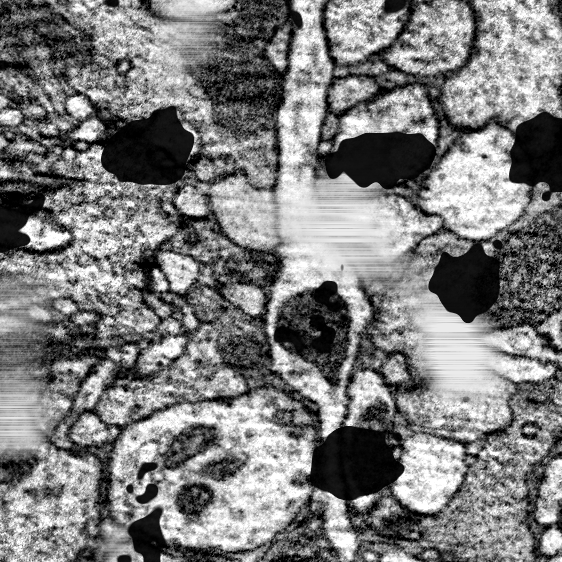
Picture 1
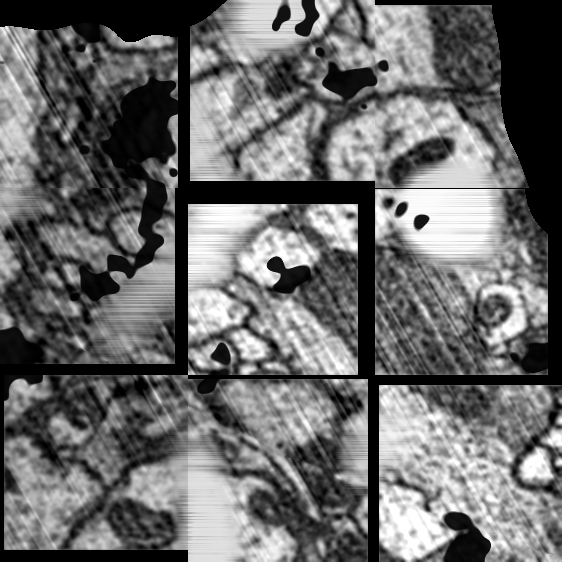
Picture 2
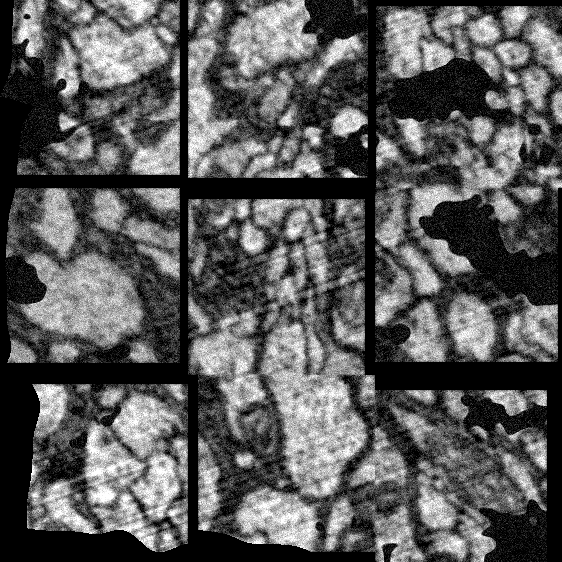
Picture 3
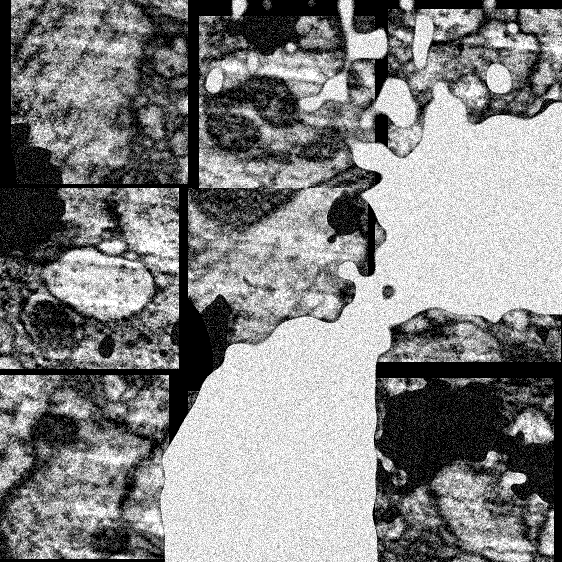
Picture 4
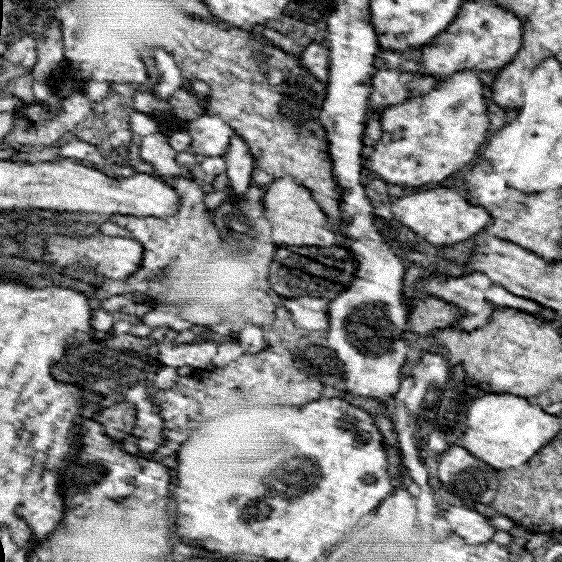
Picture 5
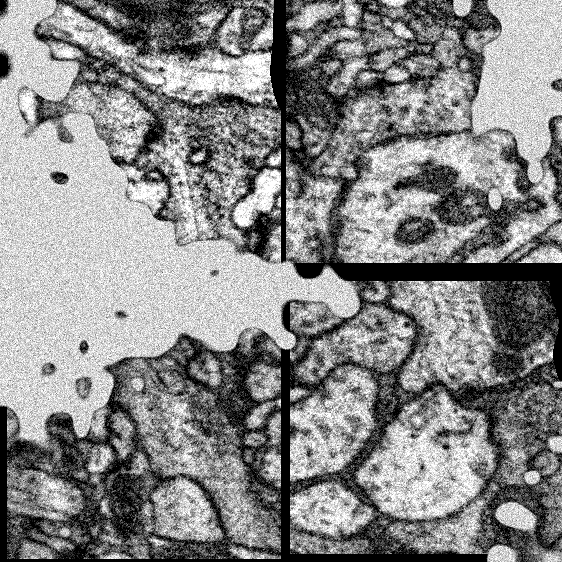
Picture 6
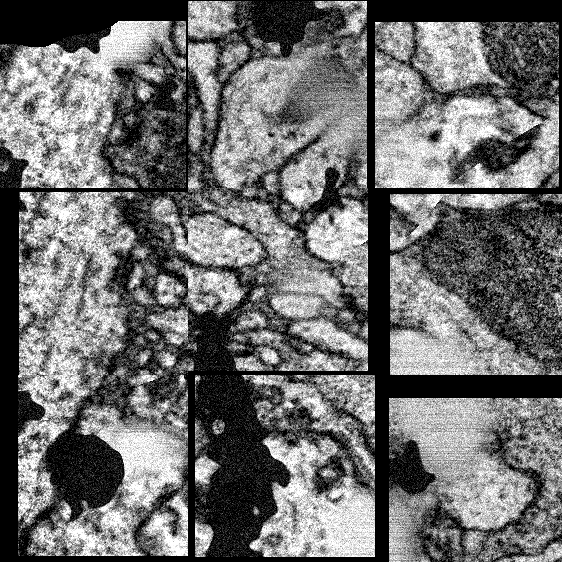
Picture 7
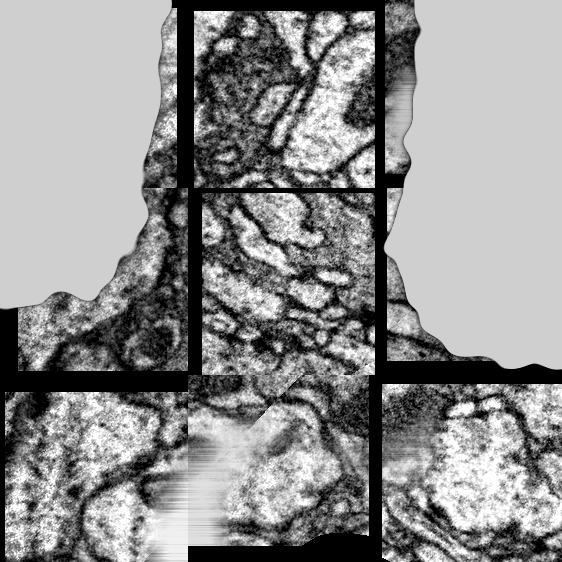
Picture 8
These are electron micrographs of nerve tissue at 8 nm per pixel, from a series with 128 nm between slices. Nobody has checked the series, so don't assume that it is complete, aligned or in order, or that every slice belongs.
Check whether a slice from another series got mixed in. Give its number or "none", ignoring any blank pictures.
3

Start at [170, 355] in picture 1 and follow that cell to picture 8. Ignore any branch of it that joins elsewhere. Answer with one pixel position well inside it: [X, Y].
[222, 323]

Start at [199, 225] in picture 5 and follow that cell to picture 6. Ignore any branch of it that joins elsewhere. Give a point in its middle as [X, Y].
[78, 535]

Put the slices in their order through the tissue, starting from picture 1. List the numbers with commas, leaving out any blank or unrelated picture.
1, 5, 6, 4, 2, 7, 8

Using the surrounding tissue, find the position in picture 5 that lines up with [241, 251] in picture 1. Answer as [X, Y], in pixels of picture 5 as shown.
[296, 256]

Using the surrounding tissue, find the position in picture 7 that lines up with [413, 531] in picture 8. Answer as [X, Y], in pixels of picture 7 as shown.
[445, 561]

